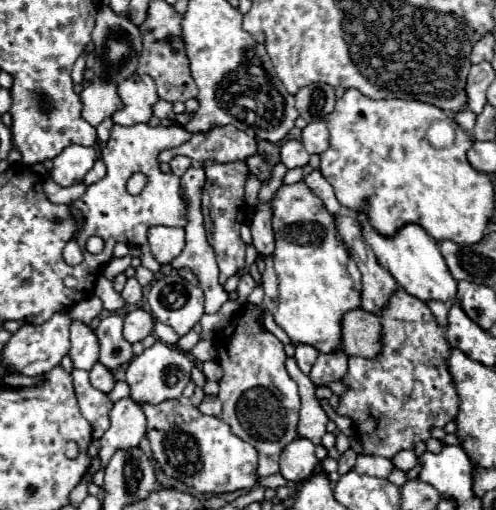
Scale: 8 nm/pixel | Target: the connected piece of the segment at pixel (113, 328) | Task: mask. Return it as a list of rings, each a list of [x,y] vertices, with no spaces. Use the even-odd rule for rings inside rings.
[[[119,314],[103,318],[95,328],[99,340],[99,362],[113,372],[117,368],[127,366],[135,358],[131,344],[123,338],[121,330],[123,330],[123,316]]]

